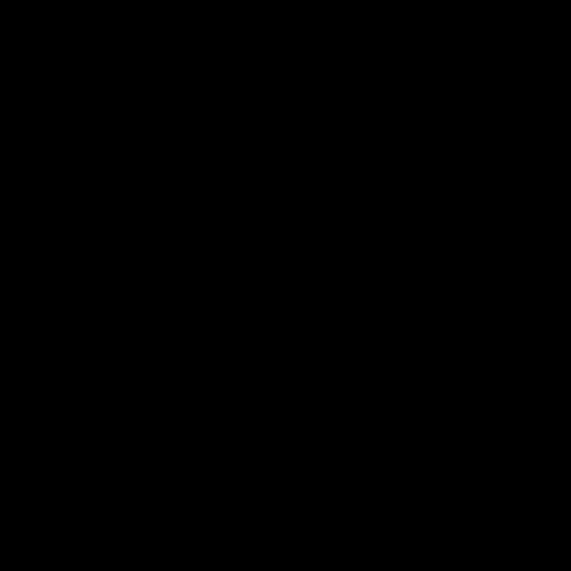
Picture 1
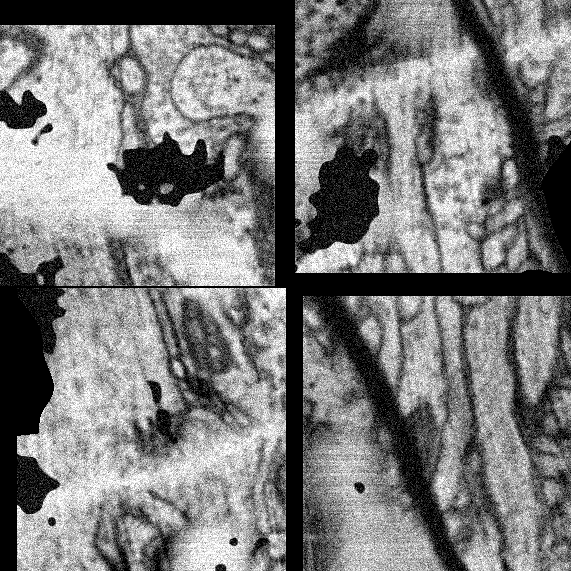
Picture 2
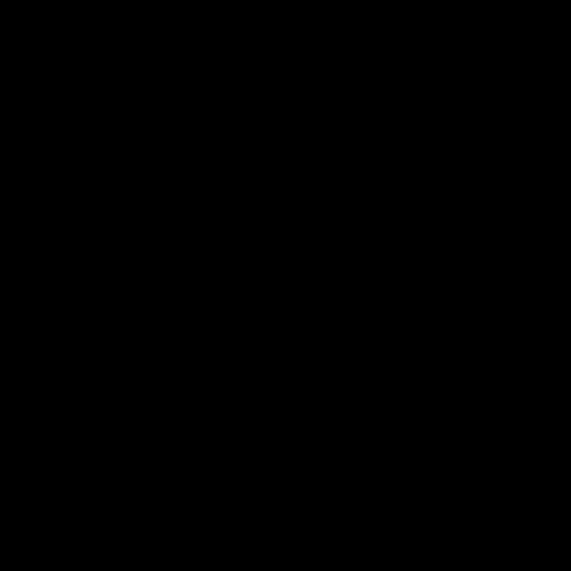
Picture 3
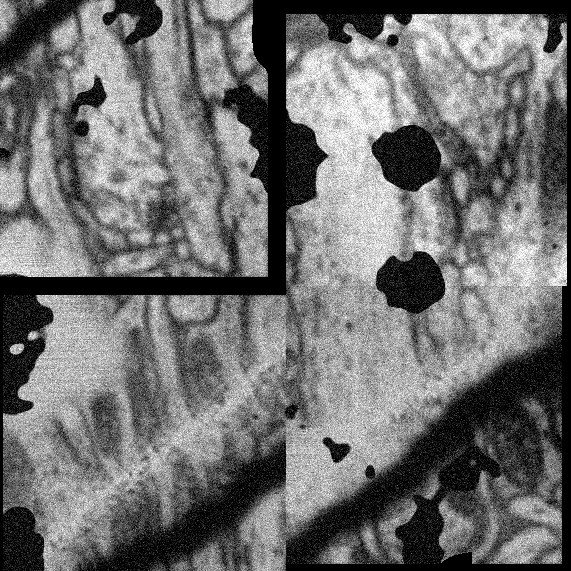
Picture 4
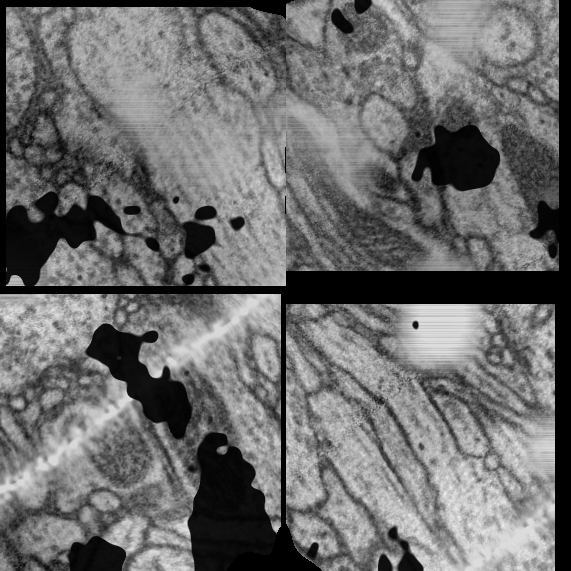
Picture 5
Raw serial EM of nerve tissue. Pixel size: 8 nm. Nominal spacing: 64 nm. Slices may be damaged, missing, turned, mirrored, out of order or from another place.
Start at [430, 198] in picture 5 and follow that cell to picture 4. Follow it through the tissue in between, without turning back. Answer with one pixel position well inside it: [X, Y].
[71, 422]

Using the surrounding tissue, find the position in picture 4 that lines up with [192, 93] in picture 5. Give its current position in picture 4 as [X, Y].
[337, 272]

